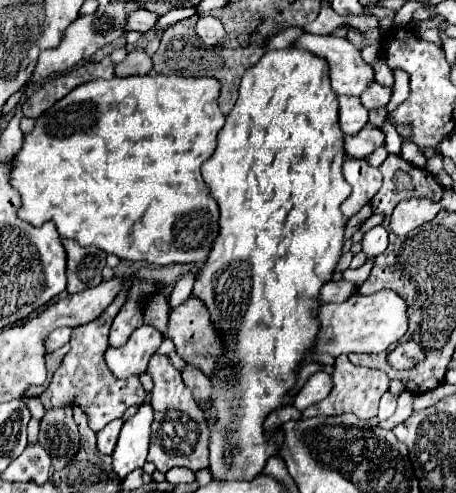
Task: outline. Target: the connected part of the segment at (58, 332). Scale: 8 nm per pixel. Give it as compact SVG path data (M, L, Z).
M56 328L52 330L46 340L44 340L44 346L46 346L46 352L54 352L58 350L60 346L64 346L68 340L70 340L70 332L72 328Z

